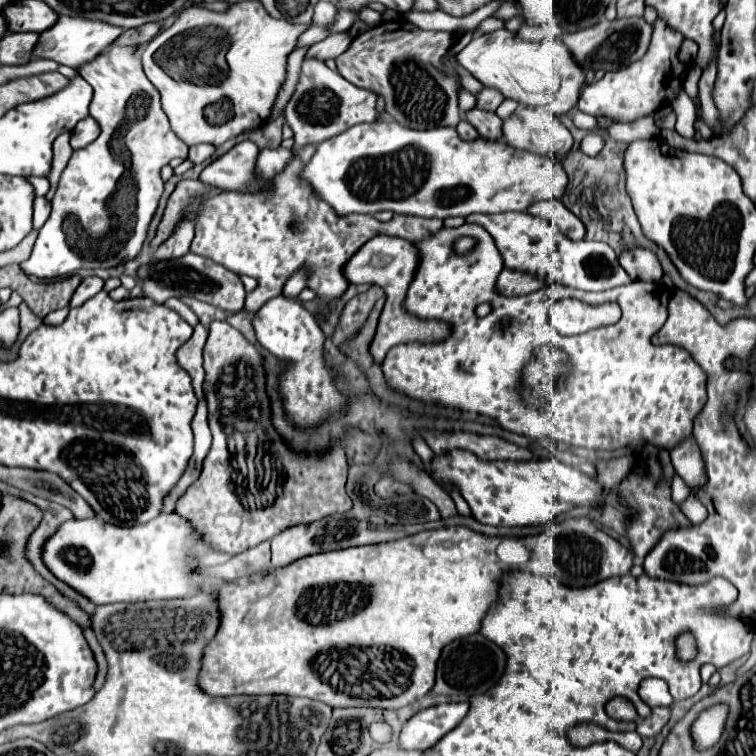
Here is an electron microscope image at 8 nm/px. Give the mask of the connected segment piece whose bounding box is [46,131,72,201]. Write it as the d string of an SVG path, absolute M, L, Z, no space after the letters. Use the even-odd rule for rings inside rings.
M62 133L56 141L54 141L54 159L52 159L52 169L50 173L46 175L46 179L50 181L50 191L46 193L46 201L52 199L56 187L58 187L58 179L60 179L60 173L64 171L70 155L72 155L72 147L70 147L70 133Z

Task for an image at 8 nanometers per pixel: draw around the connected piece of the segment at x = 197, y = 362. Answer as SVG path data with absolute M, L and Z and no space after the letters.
M196 325L192 337L180 347L180 351L176 353L176 361L182 369L188 371L188 375L192 377L192 385L194 385L194 393L198 399L202 399L202 381L204 381L204 369L202 369L202 349L208 337L208 329L204 325Z

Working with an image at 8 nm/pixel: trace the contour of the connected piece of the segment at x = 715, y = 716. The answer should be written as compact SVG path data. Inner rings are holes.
M712 705L704 709L690 725L690 737L694 741L694 749L706 751L714 747L724 733L726 719L728 719L728 705Z

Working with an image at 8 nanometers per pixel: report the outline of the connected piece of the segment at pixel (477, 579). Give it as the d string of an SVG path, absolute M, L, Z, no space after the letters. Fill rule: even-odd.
M442 527L380 545L350 547L344 549L344 553L308 555L290 565L266 569L246 587L226 581L212 585L204 591L208 591L218 605L220 627L212 643L204 647L198 685L204 693L216 697L282 693L316 699L330 707L360 707L364 699L348 699L348 695L332 691L328 683L320 683L320 675L312 671L312 659L316 659L320 651L332 651L332 647L392 647L392 651L408 655L408 663L412 663L412 683L408 683L404 695L392 699L392 709L410 705L434 687L436 659L444 643L480 631L484 611L496 601L498 579L510 569L496 557L500 541L502 537L486 537L466 527Z

